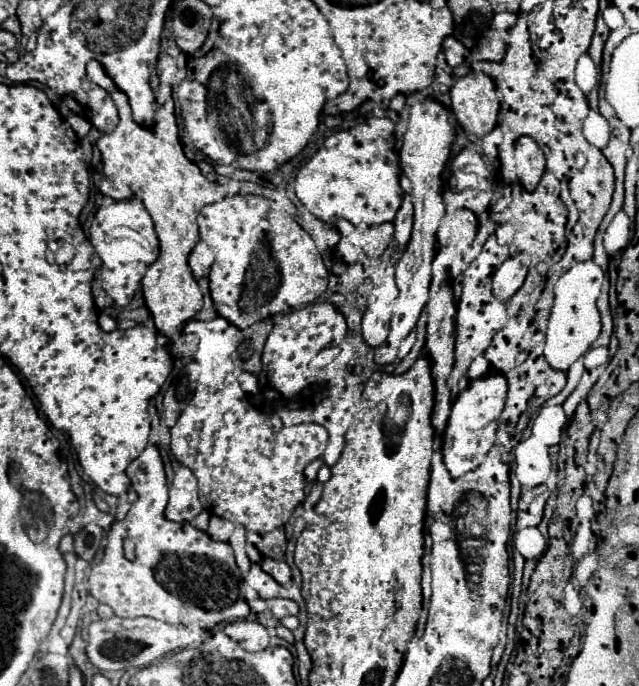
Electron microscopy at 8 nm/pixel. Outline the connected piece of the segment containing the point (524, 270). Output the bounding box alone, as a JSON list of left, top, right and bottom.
[492,253,530,301]

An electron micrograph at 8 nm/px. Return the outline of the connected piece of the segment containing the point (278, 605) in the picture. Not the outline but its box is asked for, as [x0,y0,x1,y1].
[268,599,298,619]

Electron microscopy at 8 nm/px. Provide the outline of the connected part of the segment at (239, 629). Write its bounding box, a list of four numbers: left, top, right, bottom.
[224,619,272,651]

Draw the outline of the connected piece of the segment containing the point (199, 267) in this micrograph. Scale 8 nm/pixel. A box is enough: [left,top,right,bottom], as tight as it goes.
[188,241,214,277]

